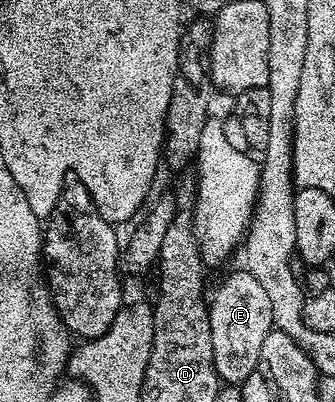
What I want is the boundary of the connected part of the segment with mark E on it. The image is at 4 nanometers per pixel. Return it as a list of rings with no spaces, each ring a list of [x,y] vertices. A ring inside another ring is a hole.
[[[238,271],[218,287],[217,294],[214,297],[212,294],[208,306],[215,371],[224,384],[240,386],[259,369],[259,350],[263,348],[263,339],[267,339],[275,327],[271,303],[255,275]]]

